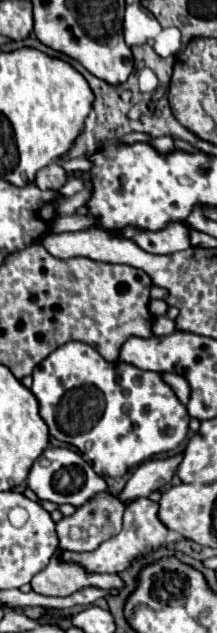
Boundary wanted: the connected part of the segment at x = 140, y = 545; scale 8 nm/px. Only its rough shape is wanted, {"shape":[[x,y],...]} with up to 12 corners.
{"shape":[[158,503],[126,505],[122,531],[96,551],[60,551],[88,573],[122,573],[162,547]]}

